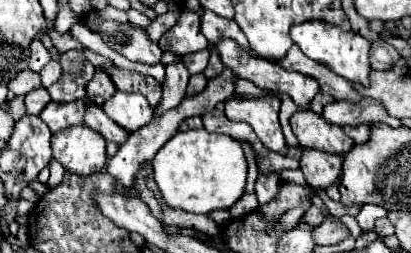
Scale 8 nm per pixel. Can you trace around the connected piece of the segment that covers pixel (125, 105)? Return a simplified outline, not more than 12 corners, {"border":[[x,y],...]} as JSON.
{"border":[[119,90],[103,110],[127,132],[151,122],[145,96]]}

